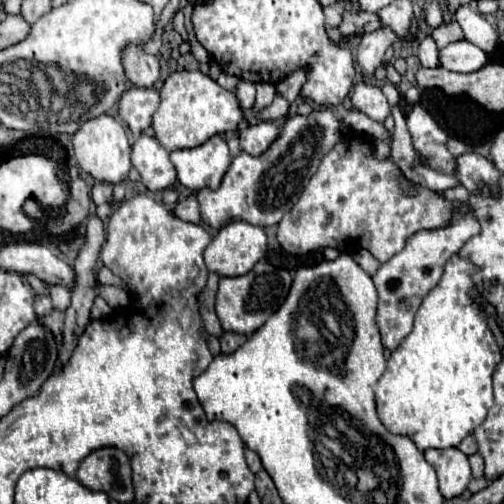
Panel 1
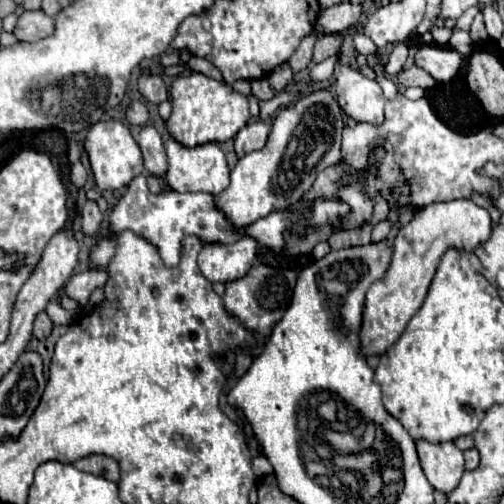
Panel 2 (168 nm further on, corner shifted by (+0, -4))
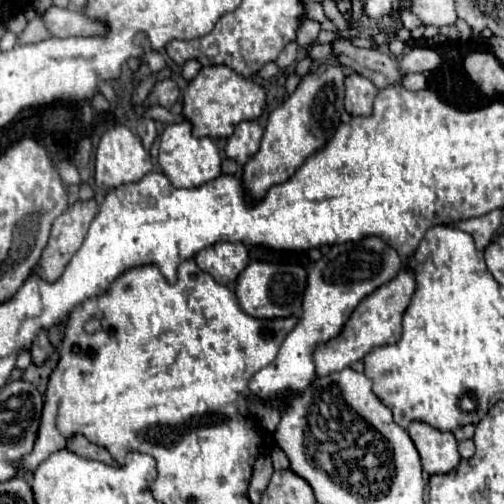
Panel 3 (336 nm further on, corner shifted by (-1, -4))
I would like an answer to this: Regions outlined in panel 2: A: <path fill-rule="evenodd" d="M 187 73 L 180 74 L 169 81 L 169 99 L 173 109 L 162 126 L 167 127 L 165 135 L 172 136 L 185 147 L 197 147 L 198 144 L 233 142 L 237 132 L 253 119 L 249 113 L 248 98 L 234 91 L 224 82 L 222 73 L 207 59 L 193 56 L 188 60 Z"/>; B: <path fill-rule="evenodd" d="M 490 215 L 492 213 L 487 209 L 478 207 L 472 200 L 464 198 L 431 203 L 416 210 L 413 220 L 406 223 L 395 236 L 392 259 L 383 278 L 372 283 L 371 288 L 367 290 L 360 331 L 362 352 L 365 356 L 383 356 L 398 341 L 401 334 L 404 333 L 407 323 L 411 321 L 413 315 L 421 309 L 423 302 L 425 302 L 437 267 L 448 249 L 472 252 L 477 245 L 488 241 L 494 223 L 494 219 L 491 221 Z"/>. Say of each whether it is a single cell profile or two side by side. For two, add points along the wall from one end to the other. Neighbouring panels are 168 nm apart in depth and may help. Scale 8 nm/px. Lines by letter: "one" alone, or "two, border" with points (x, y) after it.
A: two, border (189, 72), (202, 72), (223, 82)
B: one

